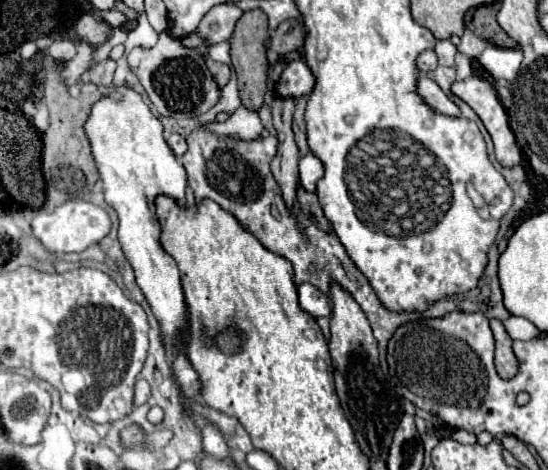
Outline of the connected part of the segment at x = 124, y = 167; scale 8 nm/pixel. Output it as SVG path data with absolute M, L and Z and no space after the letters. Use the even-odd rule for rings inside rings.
M112 85L106 91L108 93L92 105L84 131L90 139L92 155L104 181L106 203L118 213L118 239L126 259L134 267L136 283L144 291L152 313L160 321L164 345L172 341L174 347L180 349L178 329L186 325L186 303L178 267L160 245L160 225L156 219L154 197L166 193L184 205L186 171L166 143L160 119L150 111L142 95L128 85Z

